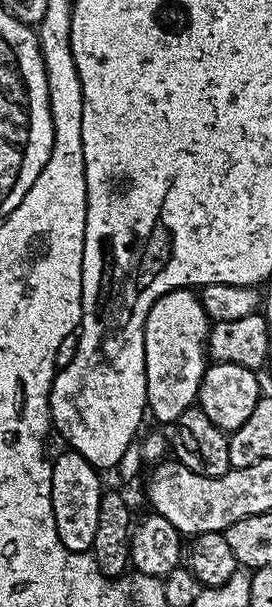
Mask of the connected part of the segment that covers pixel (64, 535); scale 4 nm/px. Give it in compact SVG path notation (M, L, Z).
M64 449L64 452L57 459L51 460L51 465L52 508L54 509L54 525L58 529L58 537L62 541L62 545L66 545L66 549L85 553L91 552L94 532L98 525L98 505L102 494L100 479L96 476L99 475L97 468L92 467L90 461L86 461L86 457L82 457L78 452L71 449Z

